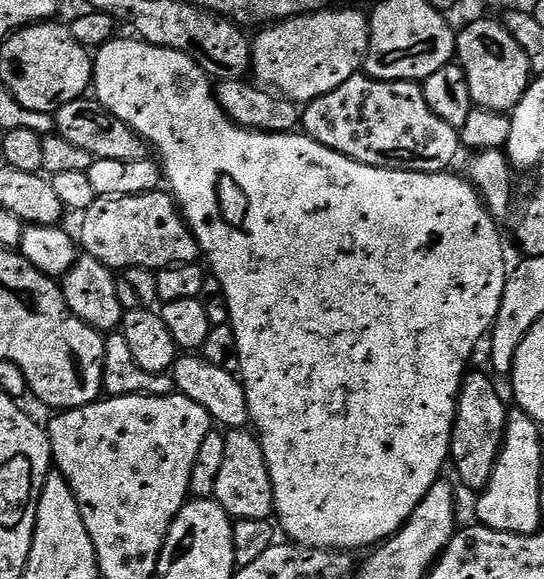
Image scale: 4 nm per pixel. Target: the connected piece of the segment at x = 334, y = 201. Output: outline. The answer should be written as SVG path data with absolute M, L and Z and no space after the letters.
M131 37L132 39L119 38L112 38L111 42L106 43L104 47L98 48L94 52L93 95L106 111L113 113L121 121L125 121L125 125L132 127L142 137L144 143L150 145L154 150L155 147L159 150L160 156L158 155L158 158L161 160L161 170L166 186L169 188L170 194L175 196L179 210L183 212L188 227L195 234L195 240L199 242L200 252L205 256L205 259L207 255L208 264L206 263L206 266L209 271L209 266L211 266L210 274L217 281L221 281L221 289L225 293L225 301L229 305L229 313L231 314L229 322L237 337L239 371L245 389L245 397L249 401L250 422L253 427L255 423L256 428L254 427L254 430L257 432L259 444L263 446L265 461L269 465L269 477L275 498L274 514L277 516L278 526L281 528L282 534L283 531L287 534L284 536L290 542L304 547L323 547L327 551L345 551L348 553L356 553L355 551L361 550L362 547L374 548L383 540L391 538L406 525L413 509L417 509L417 505L421 505L425 493L429 493L429 489L444 474L443 463L445 467L451 454L451 434L455 424L459 390L463 384L463 376L468 374L469 371L467 362L470 361L475 346L482 339L484 342L488 338L491 328L495 326L495 318L501 309L501 297L505 293L505 285L507 284L509 262L507 263L506 257L503 256L503 239L499 236L498 225L495 224L496 216L489 210L483 196L475 190L475 184L468 181L464 176L463 180L461 176L451 175L452 173L447 171L390 171L388 167L370 167L313 141L306 133L268 133L258 129L248 129L246 126L237 124L227 118L227 113L223 110L220 100L218 98L215 100L215 95L211 92L212 80L185 53L177 53L173 49L149 45L138 37Z

